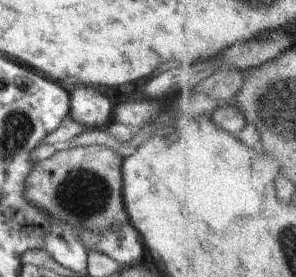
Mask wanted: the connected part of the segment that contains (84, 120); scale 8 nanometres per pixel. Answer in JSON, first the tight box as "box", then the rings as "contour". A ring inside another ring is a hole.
{"box":[69,84,112,130],"contour":[[[76,84],[70,94],[69,116],[82,127],[104,130],[112,122],[112,104],[92,87]]]}

